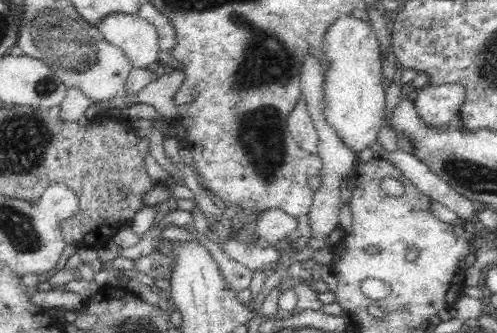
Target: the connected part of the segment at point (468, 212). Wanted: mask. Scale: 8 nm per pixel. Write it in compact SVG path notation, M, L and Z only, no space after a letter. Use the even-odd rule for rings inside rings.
M380 140L373 141L366 147L374 158L390 162L390 165L398 168L398 171L406 176L420 192L454 211L458 217L469 220L474 215L473 200L464 197L461 193L452 189L445 179L436 175L431 167L427 166L418 156L412 155L397 147L394 150L386 149Z

